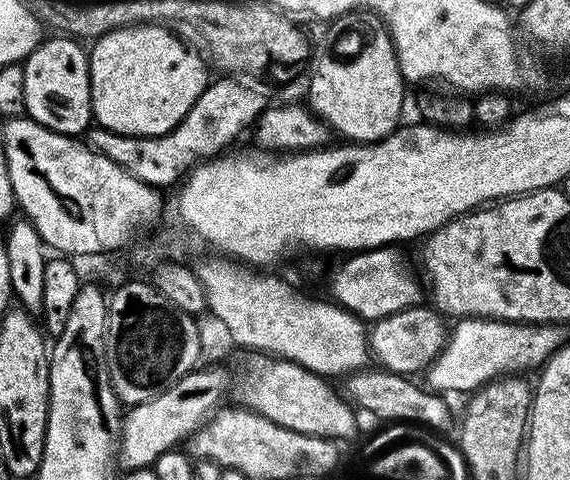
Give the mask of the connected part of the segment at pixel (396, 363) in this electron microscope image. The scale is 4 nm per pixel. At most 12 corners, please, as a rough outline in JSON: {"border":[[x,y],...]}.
{"border":[[429,306],[372,321],[372,359],[386,372],[424,373],[447,324]]}

